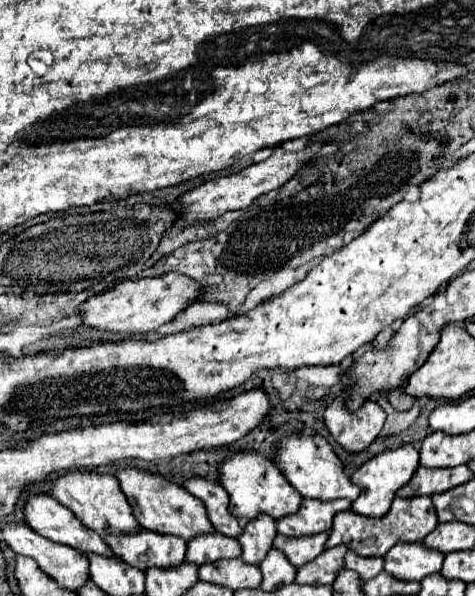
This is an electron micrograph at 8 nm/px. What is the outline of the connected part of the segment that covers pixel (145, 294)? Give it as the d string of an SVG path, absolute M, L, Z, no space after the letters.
M169 272L157 278L125 280L107 292L95 294L81 306L83 324L93 326L97 330L107 330L107 332L125 332L125 334L151 332L175 320L179 312L199 302L203 294L205 290L203 286L199 286L199 282L193 282L193 278L185 278L183 274L177 274L177 272Z

